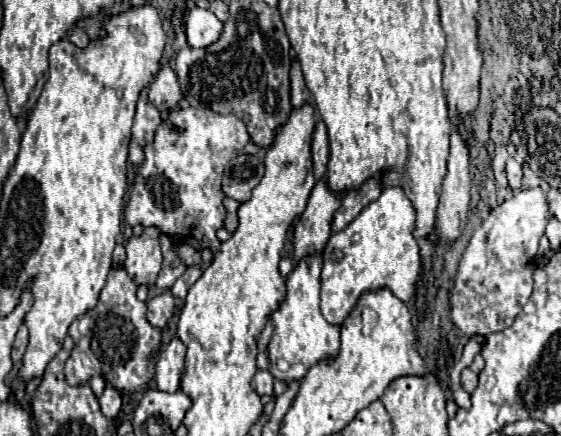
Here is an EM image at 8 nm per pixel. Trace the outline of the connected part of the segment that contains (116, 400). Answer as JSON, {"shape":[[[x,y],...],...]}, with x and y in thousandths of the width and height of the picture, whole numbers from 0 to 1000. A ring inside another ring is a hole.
{"shape":[[[196,878],[189,883],[189,892],[185,892],[185,901],[178,906],[178,933],[182,933],[182,947],[189,952],[189,956],[207,956],[210,952],[210,943],[214,943],[214,933],[217,933],[217,915],[214,915],[214,897],[210,892],[203,892]]]}

